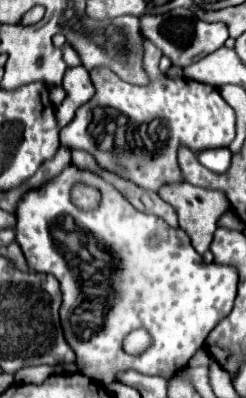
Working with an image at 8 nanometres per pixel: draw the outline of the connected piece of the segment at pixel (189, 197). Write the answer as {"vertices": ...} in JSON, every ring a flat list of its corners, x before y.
{"vertices":[[182,184,180,188,164,188,160,196,174,206,184,232,188,232,192,246,204,254,218,228,218,218,230,206,228,198,218,190]]}

